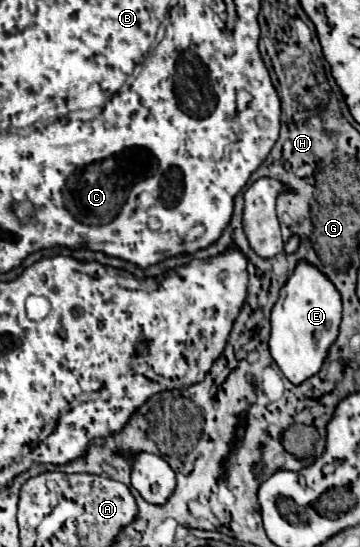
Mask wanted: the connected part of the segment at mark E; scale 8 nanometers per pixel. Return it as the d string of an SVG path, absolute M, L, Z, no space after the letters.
M298 262L296 270L280 290L280 298L272 308L270 354L282 374L300 386L322 368L330 346L336 342L342 320L342 302L334 284L312 264Z

